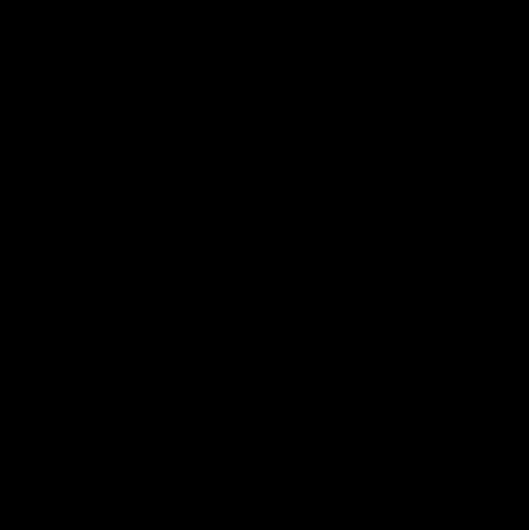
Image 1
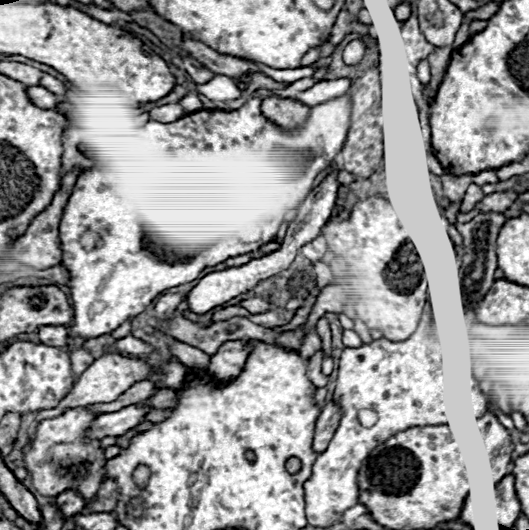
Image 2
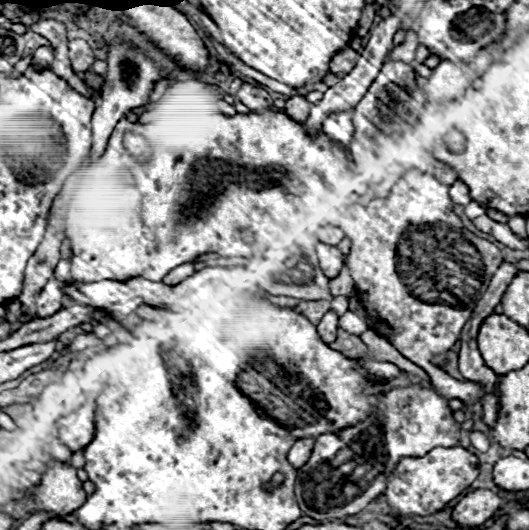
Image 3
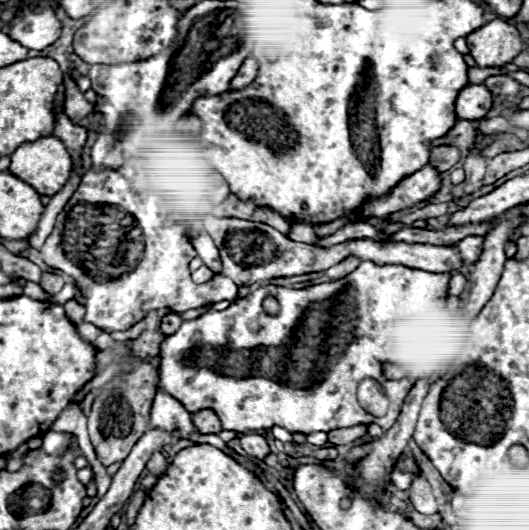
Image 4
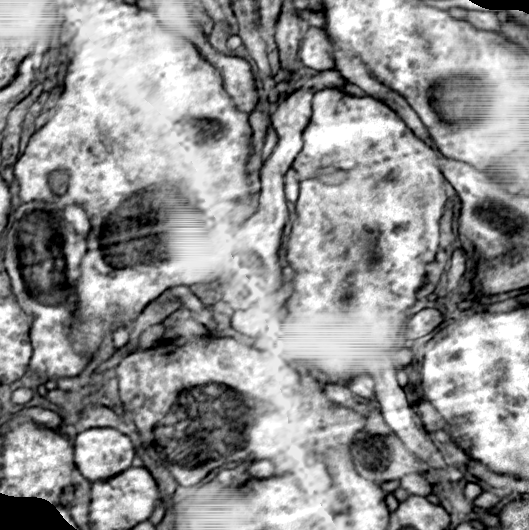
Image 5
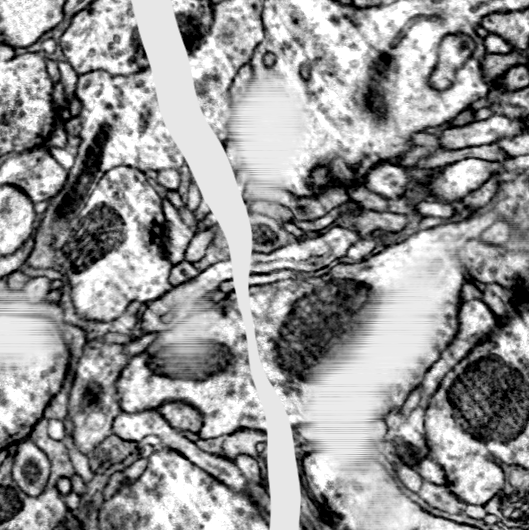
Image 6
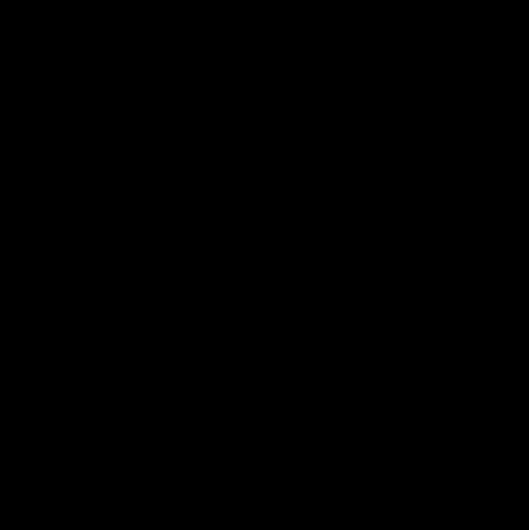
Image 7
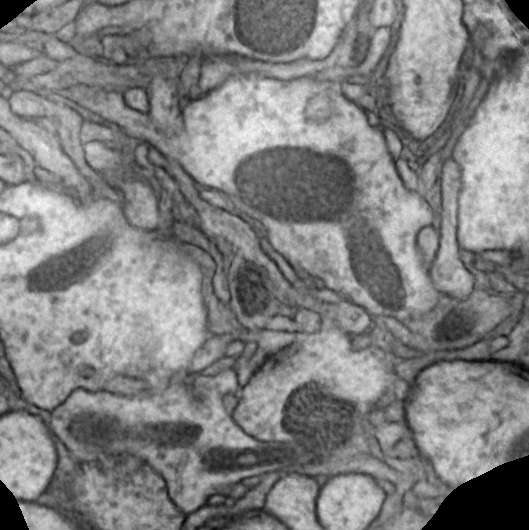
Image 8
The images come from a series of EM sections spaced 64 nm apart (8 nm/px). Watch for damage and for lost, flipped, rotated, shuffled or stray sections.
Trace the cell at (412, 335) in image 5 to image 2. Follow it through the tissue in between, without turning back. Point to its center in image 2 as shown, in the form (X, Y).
(197, 72)

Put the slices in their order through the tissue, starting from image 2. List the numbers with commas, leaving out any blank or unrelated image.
2, 6, 8, 4, 3, 5

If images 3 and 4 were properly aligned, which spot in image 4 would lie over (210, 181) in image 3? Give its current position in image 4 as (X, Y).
(303, 360)

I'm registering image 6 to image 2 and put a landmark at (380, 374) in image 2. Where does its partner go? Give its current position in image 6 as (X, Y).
(148, 137)

